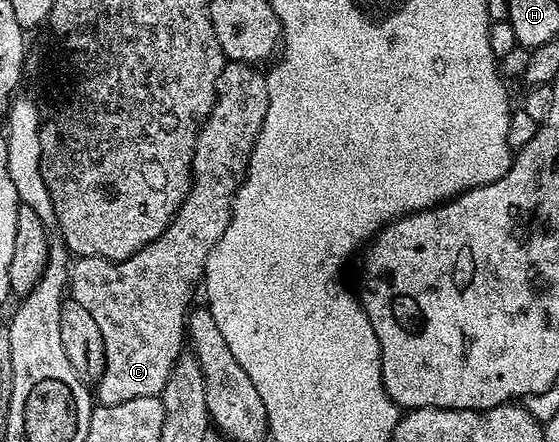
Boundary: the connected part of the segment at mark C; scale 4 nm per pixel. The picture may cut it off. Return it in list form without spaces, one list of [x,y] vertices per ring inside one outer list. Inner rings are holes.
[[[227,61],[220,71],[212,111],[206,116],[206,121],[198,132],[190,168],[190,190],[170,226],[152,243],[123,261],[79,257],[71,264],[69,296],[80,303],[80,307],[84,307],[92,315],[92,319],[96,319],[96,327],[100,327],[100,335],[104,335],[106,362],[96,383],[98,405],[115,405],[128,403],[128,399],[157,397],[164,391],[164,383],[168,383],[168,375],[182,356],[188,341],[188,310],[191,308],[190,300],[194,297],[194,288],[203,284],[208,255],[212,247],[216,247],[220,235],[224,235],[224,227],[228,227],[232,219],[232,203],[236,199],[236,191],[246,178],[246,168],[254,144],[260,135],[260,127],[264,127],[264,115],[268,115],[266,73],[253,65]]]

